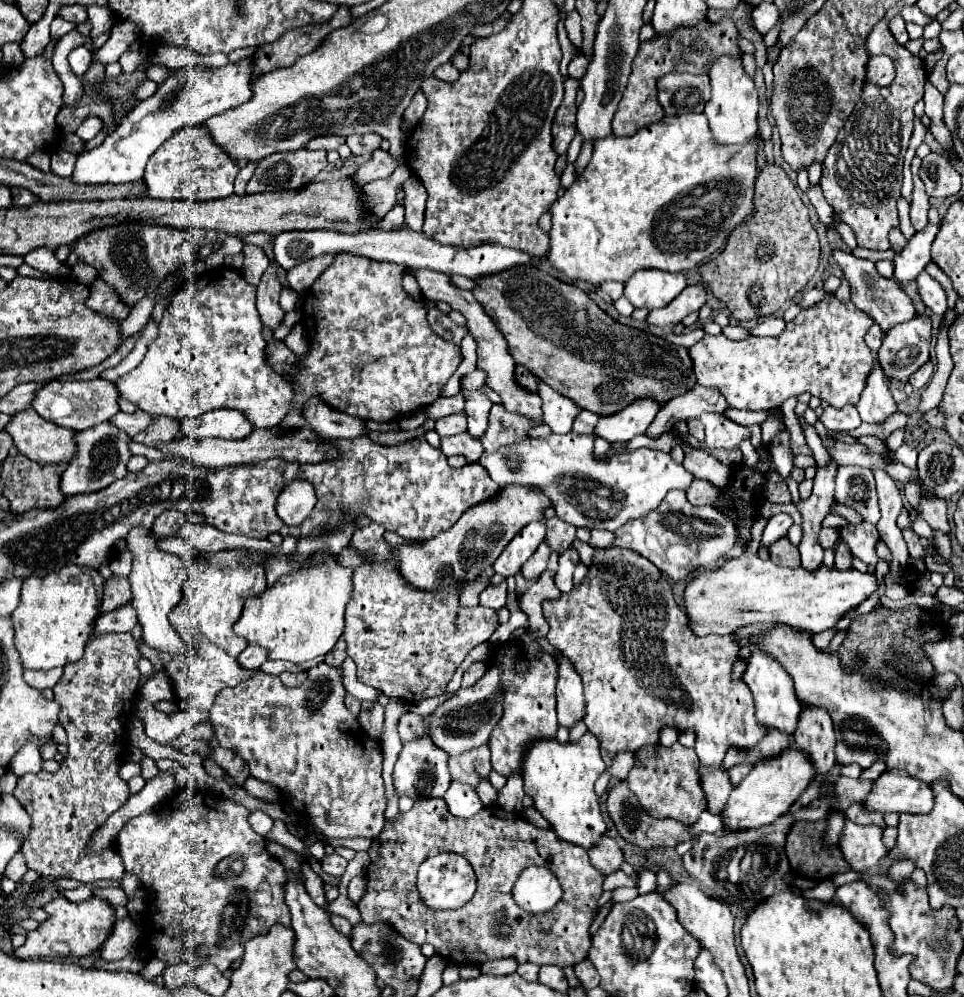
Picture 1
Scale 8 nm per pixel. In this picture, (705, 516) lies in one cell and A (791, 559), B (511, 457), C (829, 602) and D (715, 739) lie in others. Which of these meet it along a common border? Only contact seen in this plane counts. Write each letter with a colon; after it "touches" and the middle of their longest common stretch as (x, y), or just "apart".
A: apart
B: touches (651, 510)
C: touches (715, 566)
D: touches (636, 552)

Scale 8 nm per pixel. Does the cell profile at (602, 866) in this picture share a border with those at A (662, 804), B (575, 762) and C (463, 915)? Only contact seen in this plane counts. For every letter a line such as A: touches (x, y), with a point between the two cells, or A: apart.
A: apart
B: touches (598, 843)
C: touches (594, 866)

